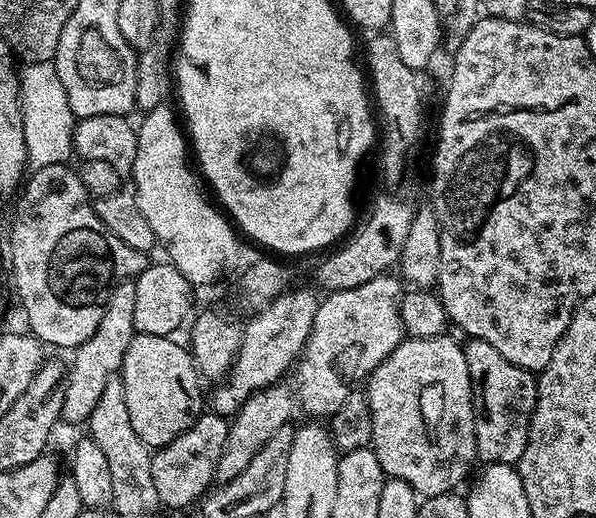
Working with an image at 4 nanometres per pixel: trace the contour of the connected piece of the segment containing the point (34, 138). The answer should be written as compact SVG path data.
M52 61L24 64L19 71L19 98L28 166L36 169L47 165L68 164L69 158L75 155L75 116L71 113L71 104L67 102L67 89L63 89L63 81L59 81L57 66Z

